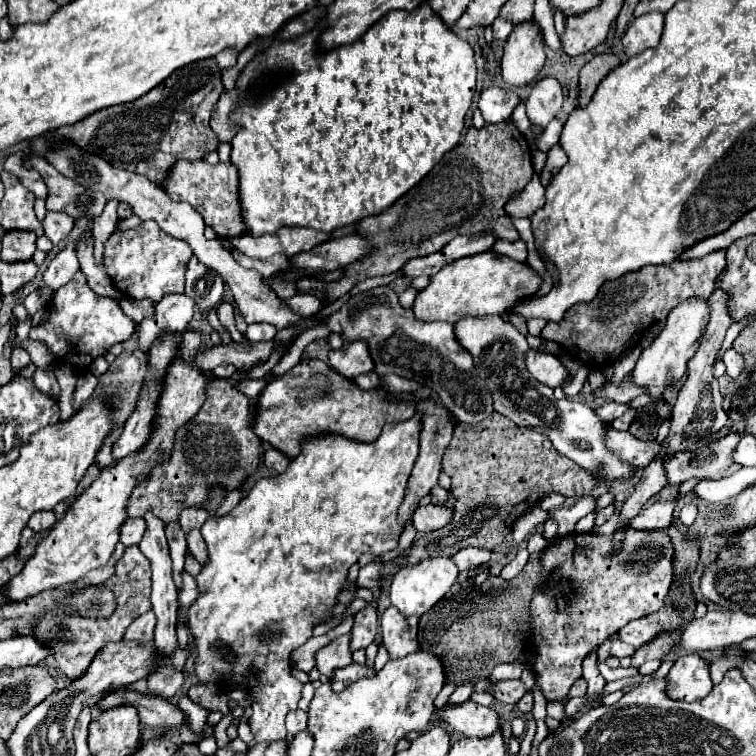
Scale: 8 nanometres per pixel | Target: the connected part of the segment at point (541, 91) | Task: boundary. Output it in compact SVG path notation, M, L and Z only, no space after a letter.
M556 78L538 80L526 100L526 114L532 124L546 126L562 108L562 88Z

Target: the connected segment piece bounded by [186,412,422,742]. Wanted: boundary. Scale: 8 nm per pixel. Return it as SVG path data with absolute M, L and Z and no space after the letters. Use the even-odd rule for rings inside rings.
M420 412L416 416L412 416L406 422L398 422L398 424L386 424L382 434L378 436L376 442L372 444L362 444L362 442L354 442L342 436L322 436L322 438L312 438L310 442L306 442L306 446L302 446L302 454L298 458L292 460L292 464L288 466L286 474L280 476L270 476L270 478L262 478L254 484L254 488L248 492L246 498L240 500L240 504L236 508L232 508L226 516L212 516L208 518L200 532L204 536L206 542L206 552L208 552L208 560L202 564L200 574L196 576L196 584L198 584L198 598L192 602L192 606L186 612L186 626L192 634L192 644L194 644L194 672L198 682L206 684L210 682L210 678L214 682L220 684L238 684L242 686L250 696L252 696L252 716L248 720L250 730L254 734L254 742L272 742L272 740L282 740L286 738L286 728L284 728L284 718L290 710L298 708L298 700L300 700L300 692L302 692L302 682L292 678L292 662L290 662L290 654L302 646L310 636L312 630L330 620L332 612L338 604L338 596L344 588L344 582L348 578L348 568L358 562L362 552L374 552L374 554L384 554L388 550L394 550L398 546L398 536L402 532L402 526L398 526L398 506L404 498L404 490L406 490L406 482L408 476L412 472L412 466L416 462L418 456L418 438L420 438ZM214 642L220 642L220 648L214 648ZM222 648L228 650L232 648L232 658L228 654L222 654Z

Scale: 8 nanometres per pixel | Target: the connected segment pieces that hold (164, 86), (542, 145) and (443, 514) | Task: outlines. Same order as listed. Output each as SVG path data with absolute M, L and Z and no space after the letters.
M206 58L192 62L166 78L160 86L144 94L142 98L118 106L110 106L90 114L72 126L62 126L30 142L30 148L24 152L10 154L4 162L4 172L20 178L22 186L34 192L38 198L46 198L46 184L42 182L36 170L24 166L26 158L46 158L56 142L72 142L80 150L96 154L110 162L112 166L138 172L152 182L160 184L166 178L166 170L176 160L200 160L206 152L218 148L218 138L210 130L210 112L218 94L222 92L222 74L216 58Z
M554 118L554 120L546 126L546 130L544 130L544 134L540 136L540 140L536 142L538 150L540 150L540 152L548 152L554 144L558 144L560 132L562 132L562 122L560 122L558 118Z
M428 504L426 508L420 506L412 516L414 528L418 532L438 530L438 528L446 526L450 520L452 520L452 510L448 506L442 506L442 504Z

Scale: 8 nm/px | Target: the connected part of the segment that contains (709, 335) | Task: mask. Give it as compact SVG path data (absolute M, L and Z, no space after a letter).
M714 292L708 298L708 302L710 302L710 322L708 322L708 328L706 328L706 332L700 340L700 348L696 350L696 354L688 362L688 380L678 390L678 400L672 408L670 434L660 444L664 456L676 454L676 452L682 452L682 450L690 450L690 436L706 436L708 432L710 434L718 432L728 422L728 416L722 408L722 394L720 394L718 382L712 376L712 364L714 364L716 352L720 350L720 344L724 340L724 334L726 334L728 326L734 322L734 318L730 316L730 310L728 310L728 300L730 300L728 292Z

